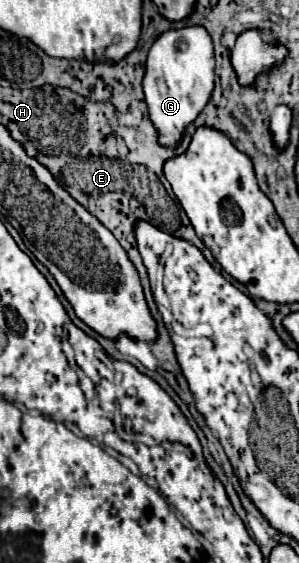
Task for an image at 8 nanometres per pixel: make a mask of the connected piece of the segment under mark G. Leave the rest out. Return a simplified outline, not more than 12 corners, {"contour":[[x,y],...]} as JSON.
{"contour":[[203,27],[163,33],[145,67],[159,145],[175,149],[213,93]]}

